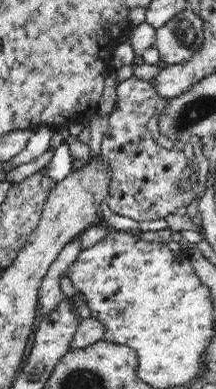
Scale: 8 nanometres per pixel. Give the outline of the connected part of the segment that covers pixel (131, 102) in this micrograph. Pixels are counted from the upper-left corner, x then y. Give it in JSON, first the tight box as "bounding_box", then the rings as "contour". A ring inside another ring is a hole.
{"bounding_box":[100,76,200,223],"contour":[[[132,76],[119,82],[117,106],[106,117],[108,129],[100,153],[101,161],[110,169],[106,203],[114,214],[133,218],[138,223],[161,220],[168,214],[174,214],[177,208],[189,206],[200,191],[196,185],[198,164],[187,159],[180,145],[167,151],[167,148],[155,143],[147,127],[162,102],[151,81]]]}

